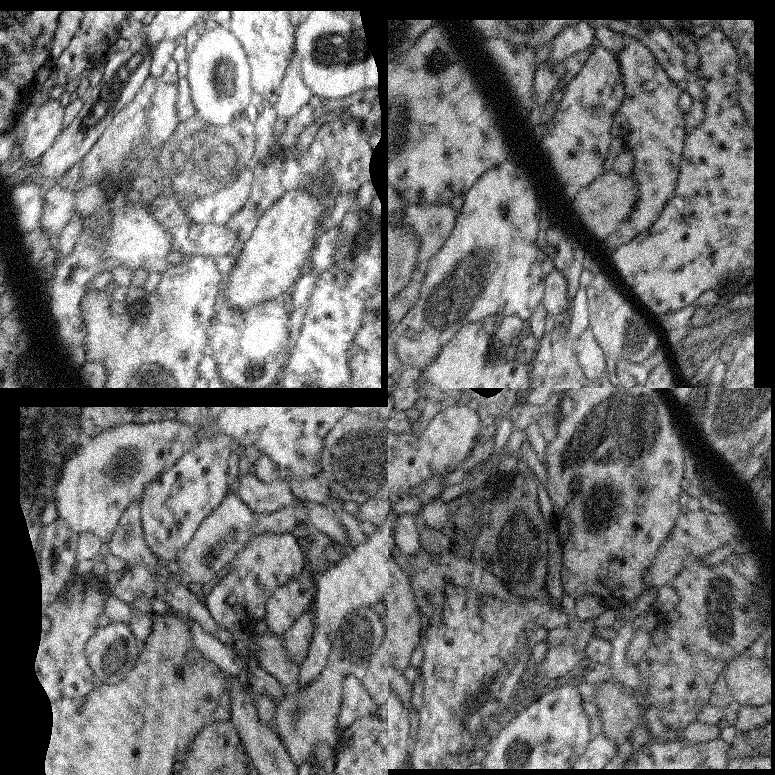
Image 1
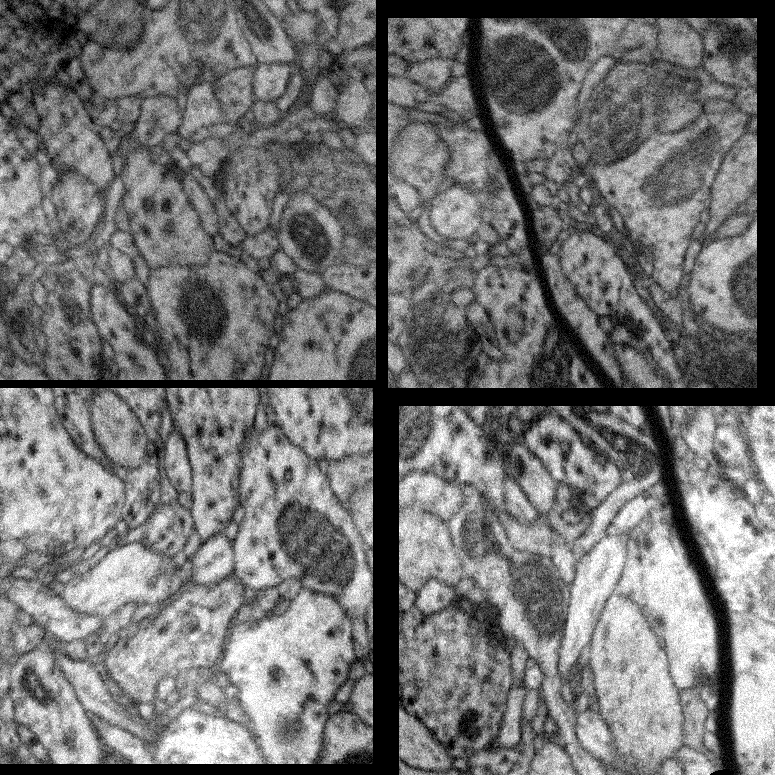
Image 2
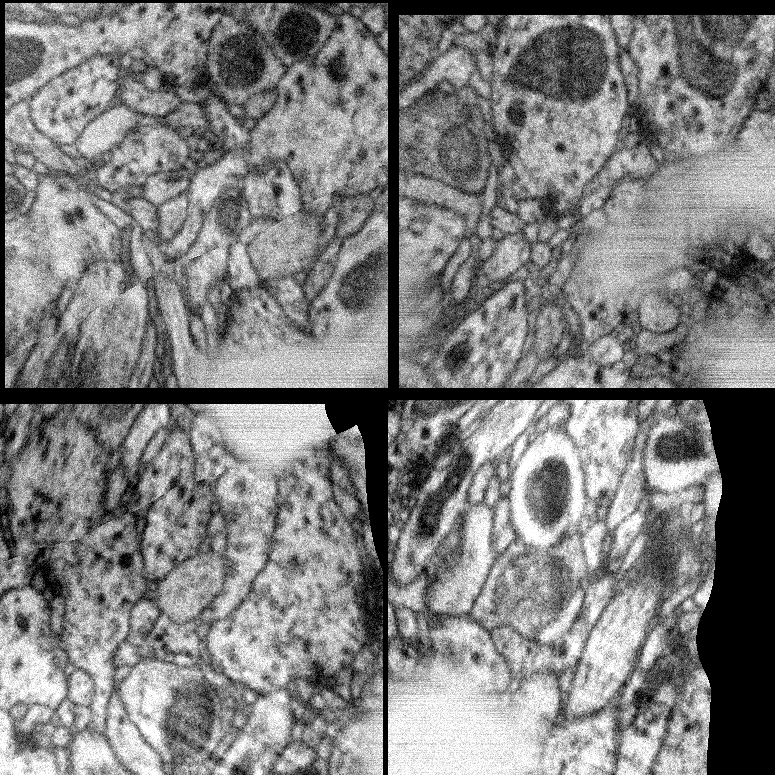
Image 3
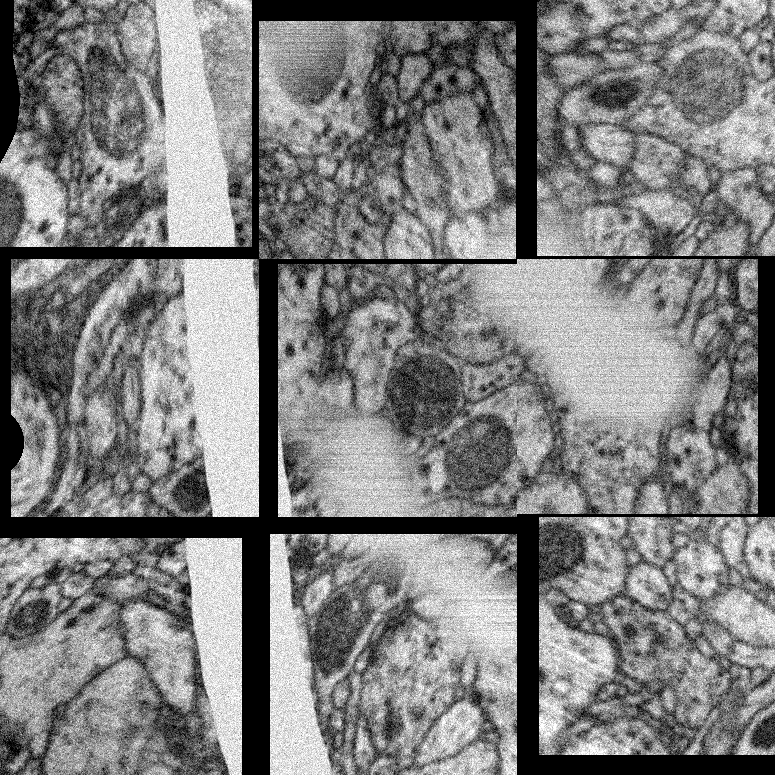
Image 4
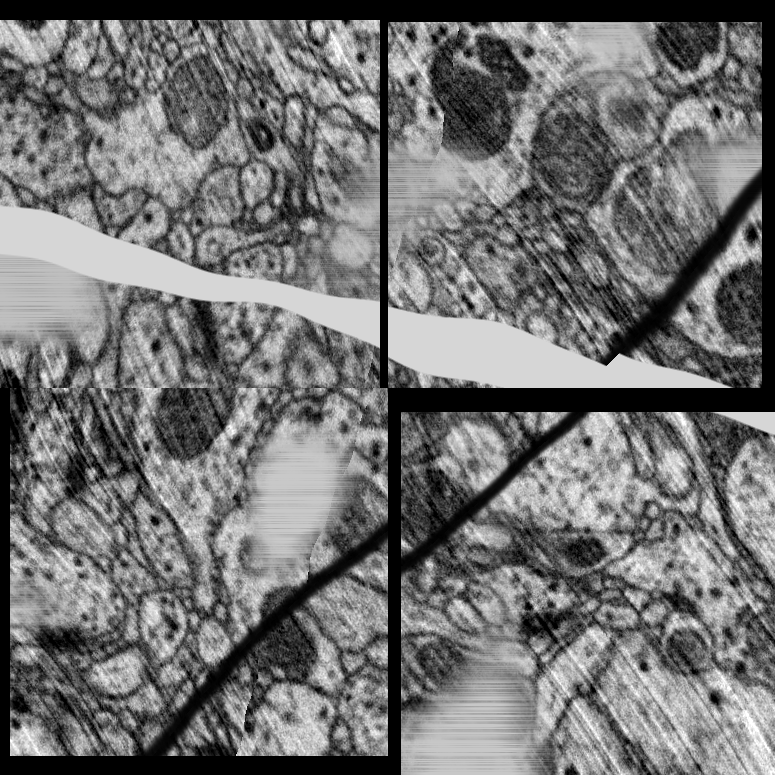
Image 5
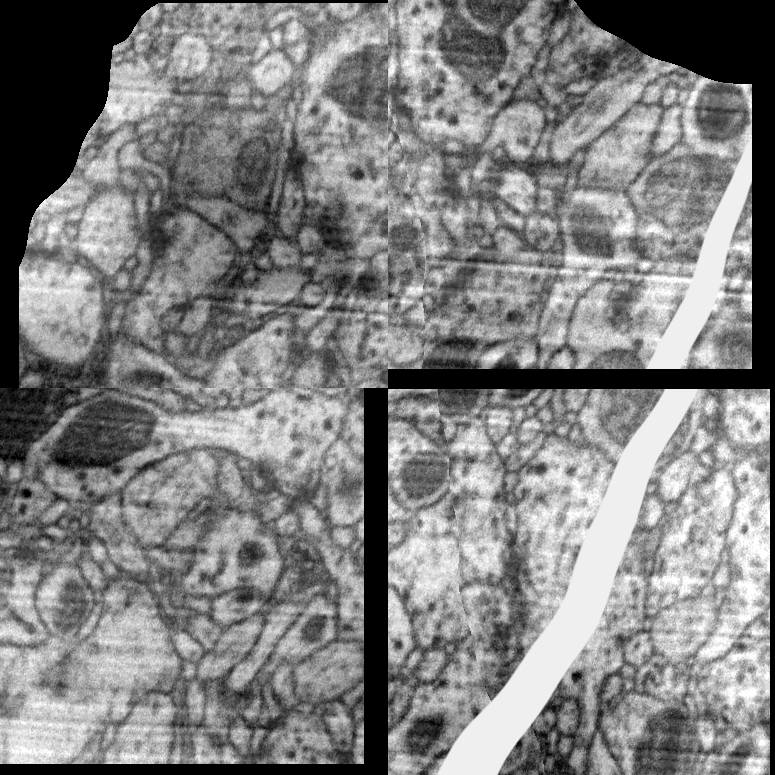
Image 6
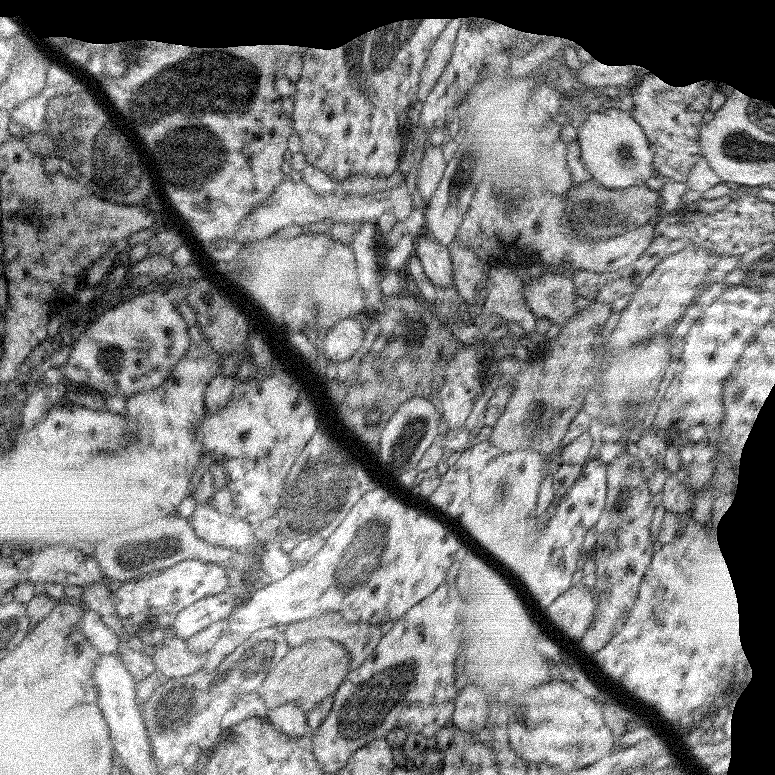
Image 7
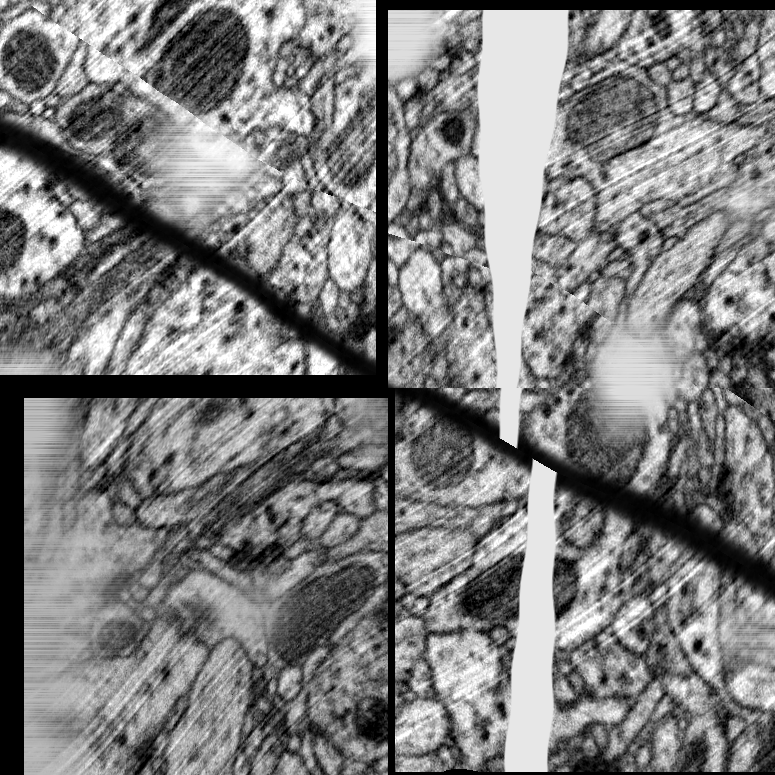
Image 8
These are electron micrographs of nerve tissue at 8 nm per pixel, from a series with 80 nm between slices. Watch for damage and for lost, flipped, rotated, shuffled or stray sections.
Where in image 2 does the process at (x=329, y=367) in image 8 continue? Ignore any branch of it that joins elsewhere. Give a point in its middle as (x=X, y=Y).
(x=522, y=308)

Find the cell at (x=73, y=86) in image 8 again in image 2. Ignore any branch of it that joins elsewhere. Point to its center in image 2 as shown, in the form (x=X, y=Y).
(x=679, y=44)

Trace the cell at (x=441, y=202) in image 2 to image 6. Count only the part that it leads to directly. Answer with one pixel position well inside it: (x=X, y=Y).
(x=402, y=347)

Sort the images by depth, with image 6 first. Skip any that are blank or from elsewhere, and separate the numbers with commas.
6, 3, 1, 7, 2, 4, 5, 8

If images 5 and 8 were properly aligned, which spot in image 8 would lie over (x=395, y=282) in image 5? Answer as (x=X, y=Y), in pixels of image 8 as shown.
(x=358, y=255)

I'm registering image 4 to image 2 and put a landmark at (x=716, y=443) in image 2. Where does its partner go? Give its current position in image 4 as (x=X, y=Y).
(x=81, y=455)

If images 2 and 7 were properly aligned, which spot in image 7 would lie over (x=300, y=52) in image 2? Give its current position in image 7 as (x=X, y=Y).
(x=417, y=229)

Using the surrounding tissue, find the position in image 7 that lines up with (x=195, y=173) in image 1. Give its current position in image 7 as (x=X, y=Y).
(x=586, y=230)

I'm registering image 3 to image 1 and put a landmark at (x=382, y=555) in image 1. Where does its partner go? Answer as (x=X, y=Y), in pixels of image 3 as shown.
(x=257, y=148)

